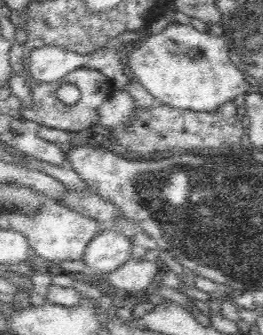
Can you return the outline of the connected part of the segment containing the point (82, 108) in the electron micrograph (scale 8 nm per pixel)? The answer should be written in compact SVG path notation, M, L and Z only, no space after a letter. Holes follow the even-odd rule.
M88 68L76 69L76 71L72 71L58 81L52 81L52 83L42 83L29 76L26 76L26 82L32 89L33 102L31 106L22 105L21 113L24 119L38 123L38 125L44 125L44 127L62 129L66 132L93 129L98 126L98 108L106 99L111 97L114 90L104 75ZM66 83L76 85L80 90L80 98L73 105L63 104L56 98L56 90Z

